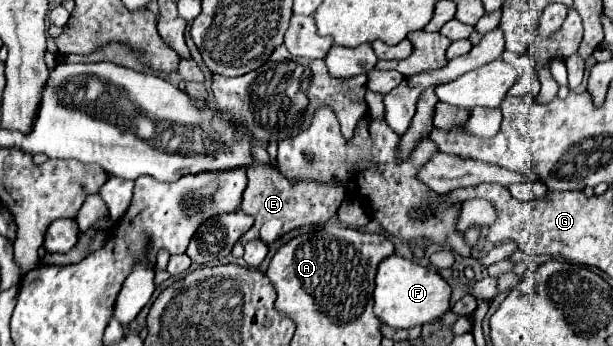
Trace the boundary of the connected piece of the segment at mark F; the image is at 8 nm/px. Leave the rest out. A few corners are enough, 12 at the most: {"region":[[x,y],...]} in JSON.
{"region":[[399,258],[375,276],[375,316],[391,328],[441,320],[451,286]]}

